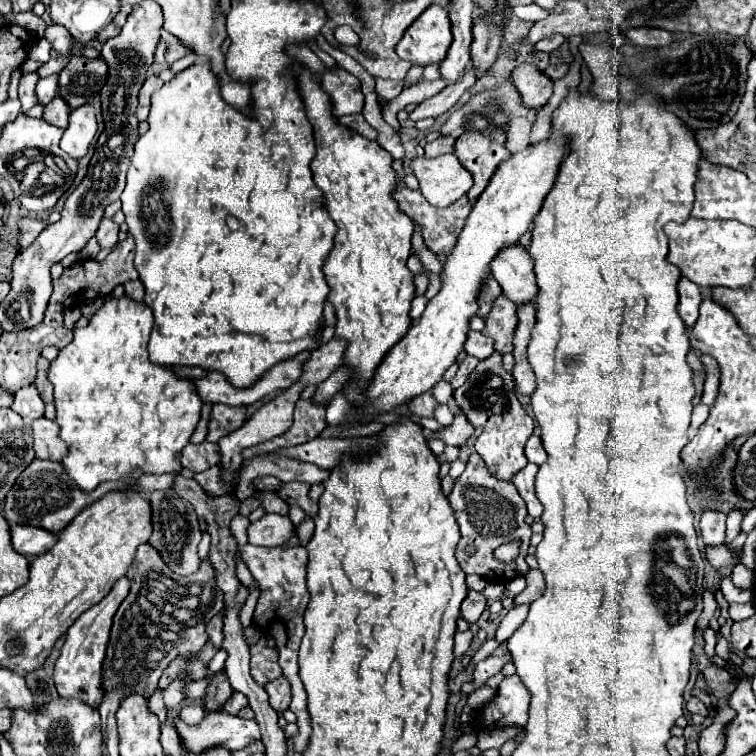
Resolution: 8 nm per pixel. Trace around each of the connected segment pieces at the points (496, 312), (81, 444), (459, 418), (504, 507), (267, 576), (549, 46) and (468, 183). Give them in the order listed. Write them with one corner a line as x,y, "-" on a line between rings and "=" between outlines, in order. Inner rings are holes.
498,296
492,312
484,322
486,322
486,328
482,330
482,334
494,340
496,350
500,354
512,352
512,334
516,332
516,326
518,326
516,304
510,302
506,296
=
128,294
120,296
120,298
114,298
114,296
106,296
104,298
104,304
102,308
90,318
88,326
84,328
78,328
74,332
74,340
64,346
60,350
60,356
50,364
50,370
48,370
48,378
50,382
54,384
54,404
56,404
56,422
60,424
60,438
68,444
68,456
62,460
64,468
68,470
70,478
86,492
92,492
98,484
106,482
106,480
136,480
142,472
150,472
150,474
166,474
166,472
180,472
182,466
180,466
180,452
182,448
190,442
194,430
196,430
196,424
200,420
200,408
202,408
202,402
200,402
200,396
196,394
196,384
194,380
190,378
180,378
174,368
168,368
168,366
156,366
148,360
148,350
146,350
146,344
148,344
148,338
150,338
150,330
152,330
152,310
144,304
144,302
136,302
134,298
130,298
=
450,404
450,406
452,406
452,412
454,412
454,422
450,426
446,426
442,432
430,434
430,436
440,438
440,440
444,440
446,444
452,444
452,446
464,446
468,436
472,436
474,428
472,428
472,424
466,420
466,416
462,414
462,410
456,404
=
476,452
470,456
464,474
456,480
454,490
448,494
448,500
454,508
456,522
460,526
460,534
462,534
458,546
464,556
458,562
466,574
478,574
488,582
510,582
512,578
524,576
530,570
524,560
528,554
530,536
532,536
530,526
524,522
524,518
528,514
526,502
522,500
522,496
518,494
518,490
512,482
504,482
504,480
496,478
494,474
488,474
484,460
-
514,538
522,540
518,558
512,564
498,562
492,554
494,548
500,544
506,544
-
468,546
474,546
474,554
466,552
=
252,544
240,546
242,558
246,560
254,580
260,584
260,598
254,610
254,620
256,624
270,632
270,636
276,642
278,654
280,654
280,666
284,670
284,676
290,680
292,684
292,704
290,710
298,716
298,728
300,732
296,736
292,736
294,740
294,750
306,750
308,746
308,738
312,736
312,722
308,718
308,694
304,694
304,684
300,682
300,674
298,674
298,646
300,640
304,636
304,610
308,608
310,602
310,594
306,588
306,564
308,564
308,550
306,546
298,544
298,546
288,546
288,548
258,548
=
562,34
548,36
548,38
544,38
542,42
538,42
538,44
536,44
536,50
538,50
538,52
552,52
552,50
560,48
560,44
562,44
564,40
566,40
566,38
564,38
=
444,154
438,158
422,156
412,162
412,168
420,180
420,192
432,206
446,208
472,188
472,174
464,170
456,154

